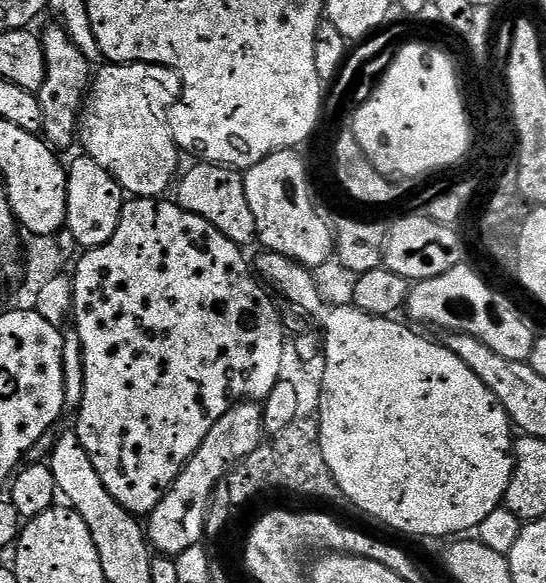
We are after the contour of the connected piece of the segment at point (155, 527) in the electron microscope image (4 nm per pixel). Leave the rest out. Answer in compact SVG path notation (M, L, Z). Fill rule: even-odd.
M240 402L221 418L217 418L213 430L209 430L197 454L189 458L165 498L161 498L151 515L146 517L145 529L150 547L156 553L176 558L190 547L202 545L209 523L207 499L214 494L218 484L220 487L226 481L231 469L249 454L253 454L253 450L257 450L264 439L262 403Z

